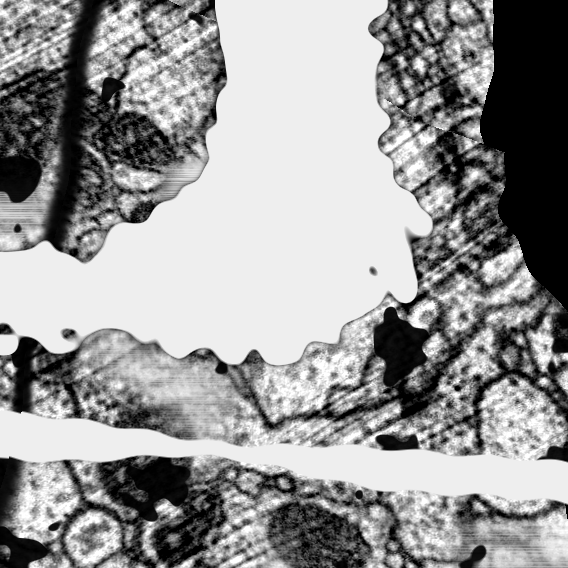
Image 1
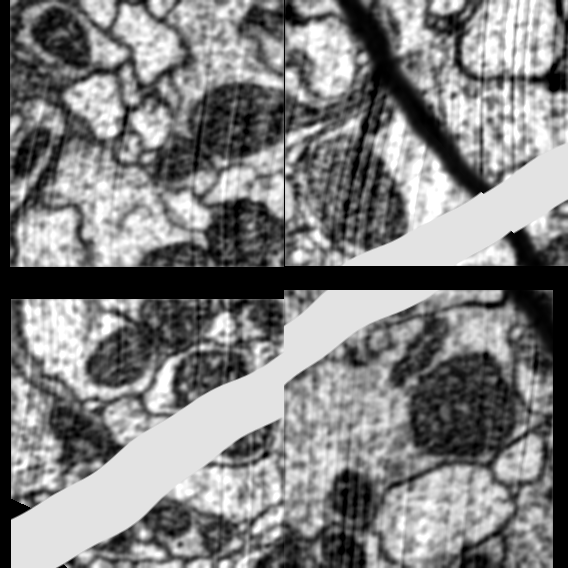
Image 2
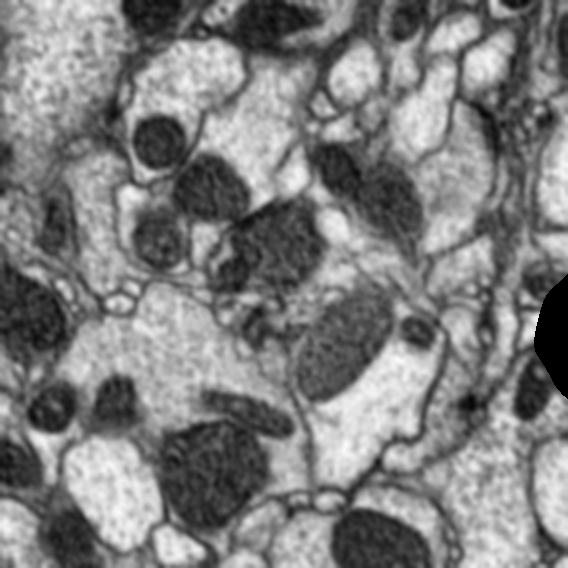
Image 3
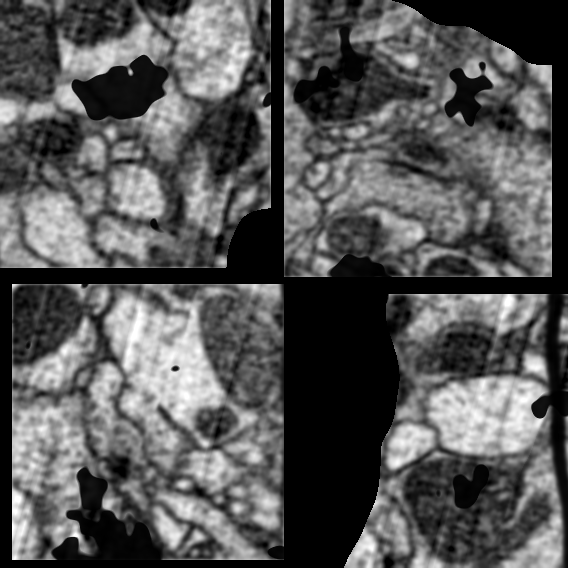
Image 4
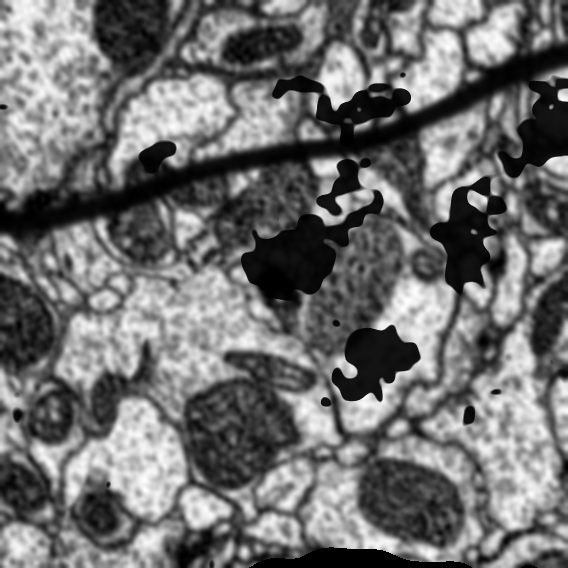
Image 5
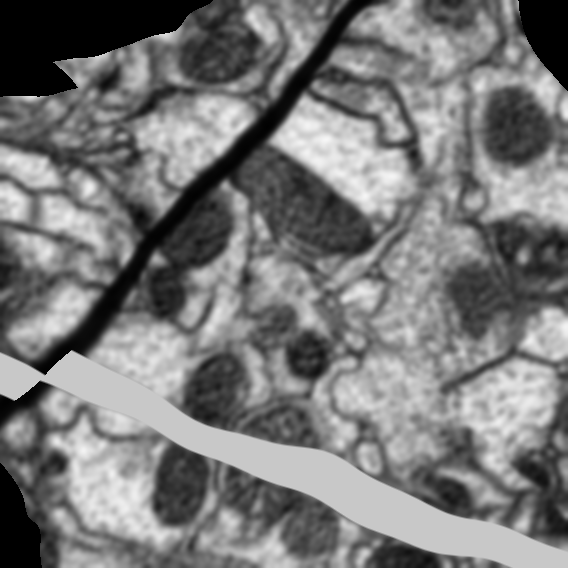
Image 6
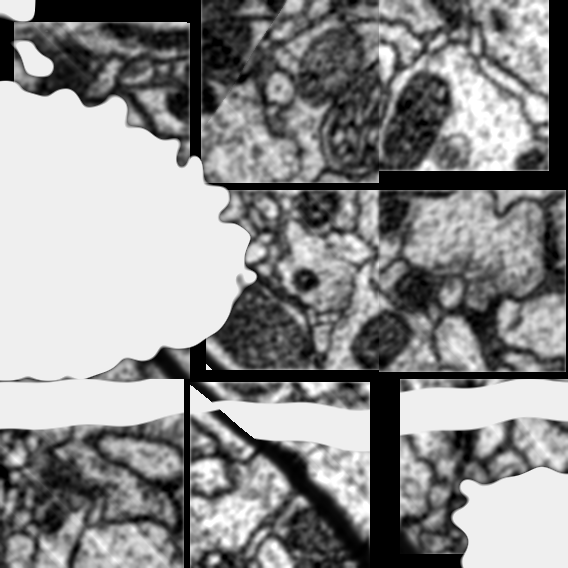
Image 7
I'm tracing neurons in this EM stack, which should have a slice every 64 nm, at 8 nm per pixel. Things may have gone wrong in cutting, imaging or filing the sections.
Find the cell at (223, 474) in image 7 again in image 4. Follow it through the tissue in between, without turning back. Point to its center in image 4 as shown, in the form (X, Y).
(213, 472)

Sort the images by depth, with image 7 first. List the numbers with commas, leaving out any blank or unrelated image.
7, 6, 1, 2, 5, 3, 4

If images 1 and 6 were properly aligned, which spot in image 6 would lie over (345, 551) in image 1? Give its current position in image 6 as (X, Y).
(513, 101)

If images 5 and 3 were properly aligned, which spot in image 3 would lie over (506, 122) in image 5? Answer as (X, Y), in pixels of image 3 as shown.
(511, 199)

